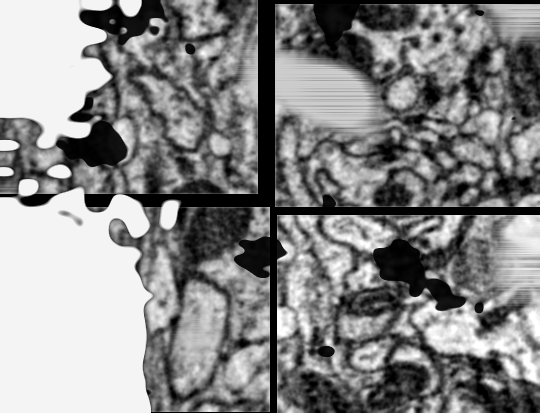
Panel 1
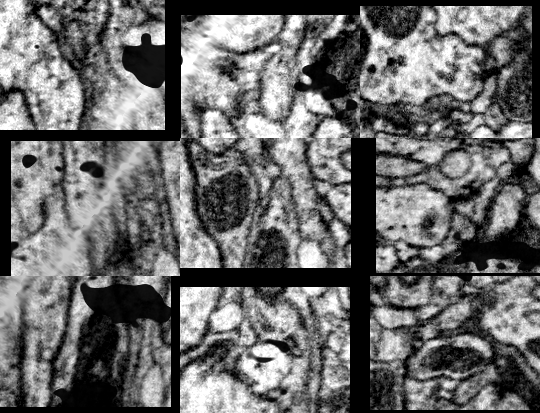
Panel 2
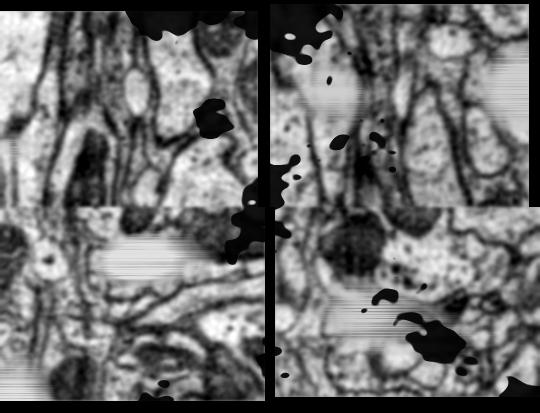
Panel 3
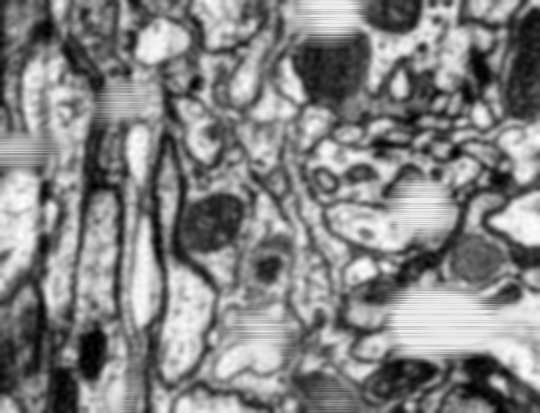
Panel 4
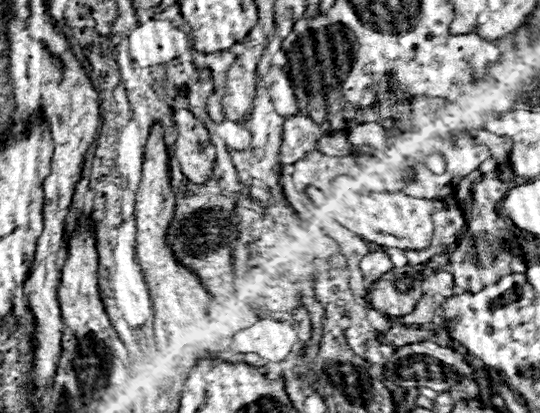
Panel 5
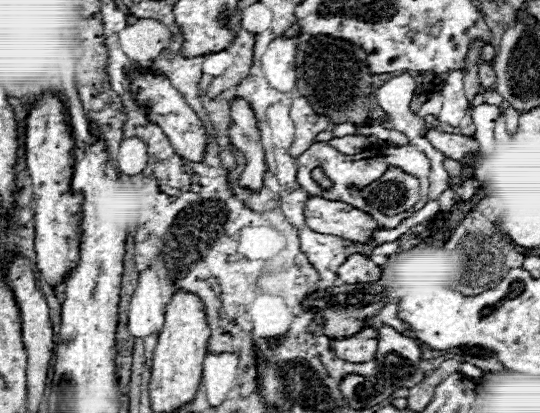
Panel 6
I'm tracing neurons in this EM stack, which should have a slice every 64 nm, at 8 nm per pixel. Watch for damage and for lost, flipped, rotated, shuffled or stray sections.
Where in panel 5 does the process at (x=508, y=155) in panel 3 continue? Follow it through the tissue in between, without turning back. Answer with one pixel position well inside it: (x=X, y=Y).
(x=196, y=153)

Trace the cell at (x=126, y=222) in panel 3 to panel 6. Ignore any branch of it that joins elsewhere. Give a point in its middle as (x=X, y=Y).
(x=344, y=220)

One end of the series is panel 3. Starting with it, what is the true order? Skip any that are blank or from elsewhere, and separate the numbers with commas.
3, 2, 5, 4, 1, 6

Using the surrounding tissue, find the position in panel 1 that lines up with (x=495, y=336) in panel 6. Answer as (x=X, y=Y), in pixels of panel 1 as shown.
(x=501, y=344)

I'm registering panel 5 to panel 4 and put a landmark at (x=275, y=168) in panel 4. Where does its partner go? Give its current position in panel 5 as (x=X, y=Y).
(x=257, y=183)

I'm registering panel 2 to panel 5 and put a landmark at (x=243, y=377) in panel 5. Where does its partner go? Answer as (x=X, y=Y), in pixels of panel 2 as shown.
(x=230, y=400)

